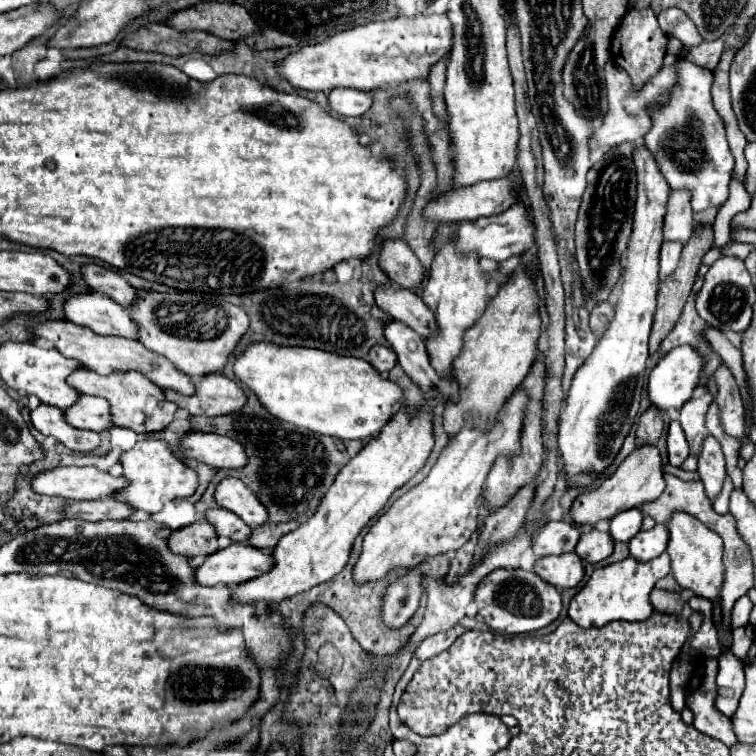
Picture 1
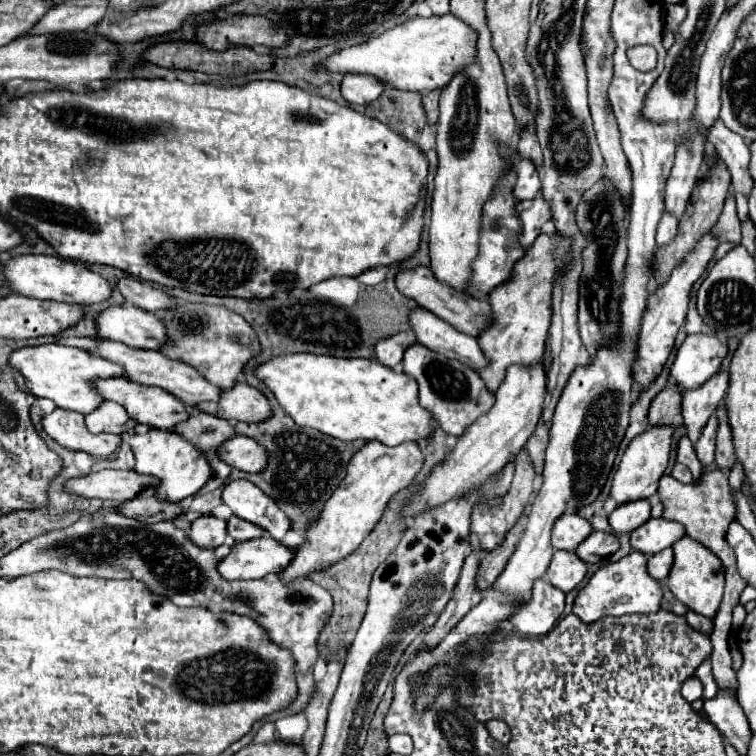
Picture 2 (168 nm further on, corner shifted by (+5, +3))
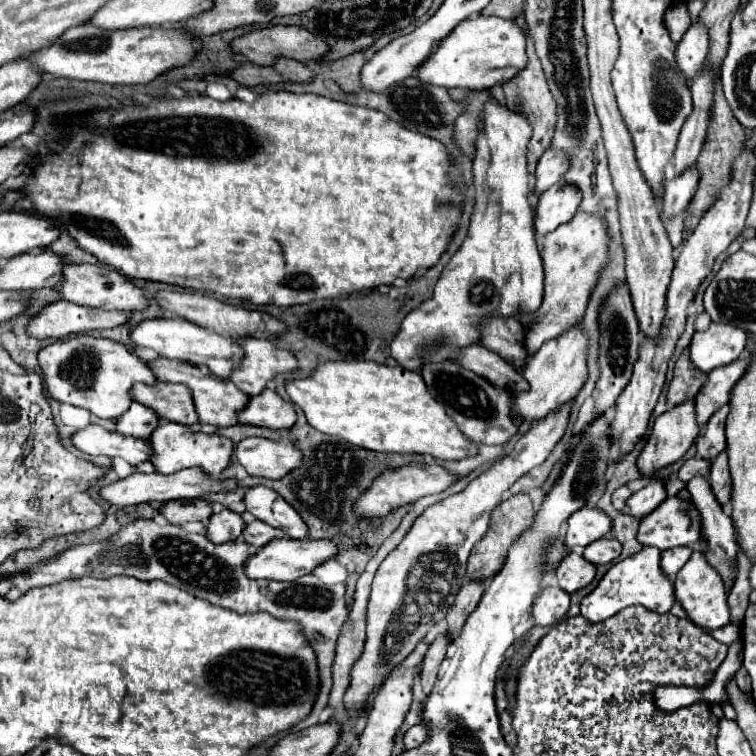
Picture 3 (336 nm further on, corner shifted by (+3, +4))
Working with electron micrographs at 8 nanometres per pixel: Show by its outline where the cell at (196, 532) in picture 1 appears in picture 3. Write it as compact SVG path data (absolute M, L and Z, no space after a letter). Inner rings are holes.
M223 510L209 518L207 538L215 544L231 542L231 540L237 540L237 536L243 532L243 526L245 526L245 522L241 520L239 514L231 512L231 510Z

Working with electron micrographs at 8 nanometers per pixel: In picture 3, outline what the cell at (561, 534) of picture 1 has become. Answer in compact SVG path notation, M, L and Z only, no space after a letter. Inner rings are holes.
M585 506L569 516L565 546L573 552L581 552L587 544L603 538L609 530L611 530L609 516L597 508Z

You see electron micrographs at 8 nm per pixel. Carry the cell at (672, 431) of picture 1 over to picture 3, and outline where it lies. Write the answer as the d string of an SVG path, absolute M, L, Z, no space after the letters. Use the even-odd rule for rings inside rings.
M693 478L687 482L687 490L691 492L693 504L701 514L703 536L707 540L707 560L721 574L725 588L733 586L733 560L737 556L735 544L735 528L729 516L725 516L717 498L713 498L713 490L707 478Z

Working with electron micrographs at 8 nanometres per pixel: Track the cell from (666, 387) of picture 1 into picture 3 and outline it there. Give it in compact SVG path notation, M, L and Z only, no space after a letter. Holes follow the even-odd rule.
M711 324L705 332L695 332L689 358L701 372L711 372L719 366L731 364L745 348L745 330L731 324Z

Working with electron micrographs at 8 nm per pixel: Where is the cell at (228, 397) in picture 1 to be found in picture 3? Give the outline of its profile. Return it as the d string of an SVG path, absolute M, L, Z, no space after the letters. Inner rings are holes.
M263 390L261 394L249 398L247 406L237 412L237 420L241 424L287 430L295 424L295 408L291 402L285 402L277 392Z

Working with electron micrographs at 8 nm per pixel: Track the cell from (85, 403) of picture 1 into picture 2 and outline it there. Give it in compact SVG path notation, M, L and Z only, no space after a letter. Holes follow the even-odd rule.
M105 401L103 407L99 407L99 411L87 415L85 423L91 433L117 433L117 435L127 433L137 425L127 415L127 411L123 411L123 407L113 401Z

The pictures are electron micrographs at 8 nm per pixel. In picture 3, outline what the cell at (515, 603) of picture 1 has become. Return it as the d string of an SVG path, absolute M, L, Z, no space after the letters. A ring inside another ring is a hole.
M545 588L531 610L533 626L553 626L557 624L569 610L569 594L561 588Z

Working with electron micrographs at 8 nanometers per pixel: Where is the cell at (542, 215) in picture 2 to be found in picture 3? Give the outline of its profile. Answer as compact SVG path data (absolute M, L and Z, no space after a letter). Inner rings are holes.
M557 184L545 190L545 194L539 196L535 208L537 234L545 236L547 232L553 232L559 224L569 222L575 216L579 202L581 202L581 192L575 186Z

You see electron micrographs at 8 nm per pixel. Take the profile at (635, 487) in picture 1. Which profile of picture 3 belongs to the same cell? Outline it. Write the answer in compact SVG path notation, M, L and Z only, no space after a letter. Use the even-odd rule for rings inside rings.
M685 402L683 406L675 406L667 412L663 412L655 424L653 424L653 432L651 436L647 438L641 454L637 456L637 470L651 478L655 472L659 472L663 466L669 466L673 464L675 460L683 458L683 454L689 450L689 446L693 444L695 436L699 434L699 426L695 422L695 408L693 408L693 402Z

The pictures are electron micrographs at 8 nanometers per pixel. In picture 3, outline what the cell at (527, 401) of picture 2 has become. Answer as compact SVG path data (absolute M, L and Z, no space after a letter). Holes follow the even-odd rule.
M573 326L559 338L545 342L519 372L529 382L529 390L515 396L511 418L517 418L519 422L527 420L527 424L533 426L541 418L545 418L545 414L557 410L557 406L573 400L587 380L587 338L577 330L577 326Z

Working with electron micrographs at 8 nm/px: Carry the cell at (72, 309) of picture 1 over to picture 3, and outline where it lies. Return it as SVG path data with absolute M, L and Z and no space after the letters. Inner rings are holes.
M151 318L151 320L141 320L139 324L131 326L129 330L129 338L133 344L143 346L143 348L151 348L157 354L165 356L165 358L175 358L175 360L183 360L189 364L203 364L207 366L213 374L217 374L219 378L227 378L231 376L231 370L241 362L241 348L231 340L231 338L223 338L219 334L207 332L203 328L199 328L193 322L181 320L181 318Z

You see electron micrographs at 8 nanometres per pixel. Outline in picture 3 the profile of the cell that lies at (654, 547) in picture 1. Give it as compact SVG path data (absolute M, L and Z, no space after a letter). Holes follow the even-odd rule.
M677 496L663 500L639 524L637 540L661 552L677 546L695 546L701 540L701 518L693 504Z

